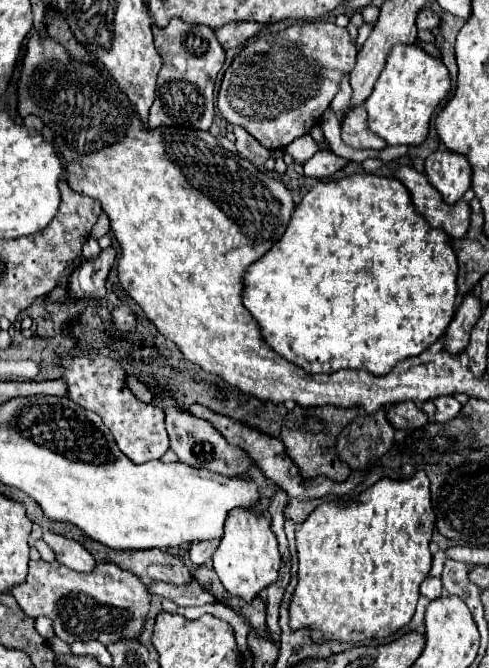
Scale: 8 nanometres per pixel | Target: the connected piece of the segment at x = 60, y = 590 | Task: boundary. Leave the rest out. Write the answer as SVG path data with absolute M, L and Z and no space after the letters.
M29 561L29 575L11 591L19 607L29 617L49 617L55 635L65 643L101 641L103 645L117 641L137 641L145 615L151 609L151 591L129 571L113 563L97 563L91 573L77 573L59 561Z

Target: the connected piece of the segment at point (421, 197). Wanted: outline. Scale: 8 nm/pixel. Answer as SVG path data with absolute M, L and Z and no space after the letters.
M399 167L395 177L409 189L415 209L427 219L431 227L445 229L445 233L453 239L465 237L471 221L471 207L465 199L447 205L439 191L435 191L435 187L427 181L427 177L413 167Z

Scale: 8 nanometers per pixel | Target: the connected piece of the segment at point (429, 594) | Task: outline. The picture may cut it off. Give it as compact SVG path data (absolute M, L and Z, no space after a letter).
M427 577L421 583L421 595L425 595L427 599L437 599L443 595L443 583L439 577Z

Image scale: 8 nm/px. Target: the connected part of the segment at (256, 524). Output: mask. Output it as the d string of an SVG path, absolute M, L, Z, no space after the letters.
M253 507L233 509L227 515L223 539L193 543L189 549L189 557L193 565L205 565L211 559L211 555L213 555L213 569L217 571L223 587L231 595L251 601L263 587L271 585L279 573L281 555L277 549L277 537L271 531L271 517L261 509L253 511Z

